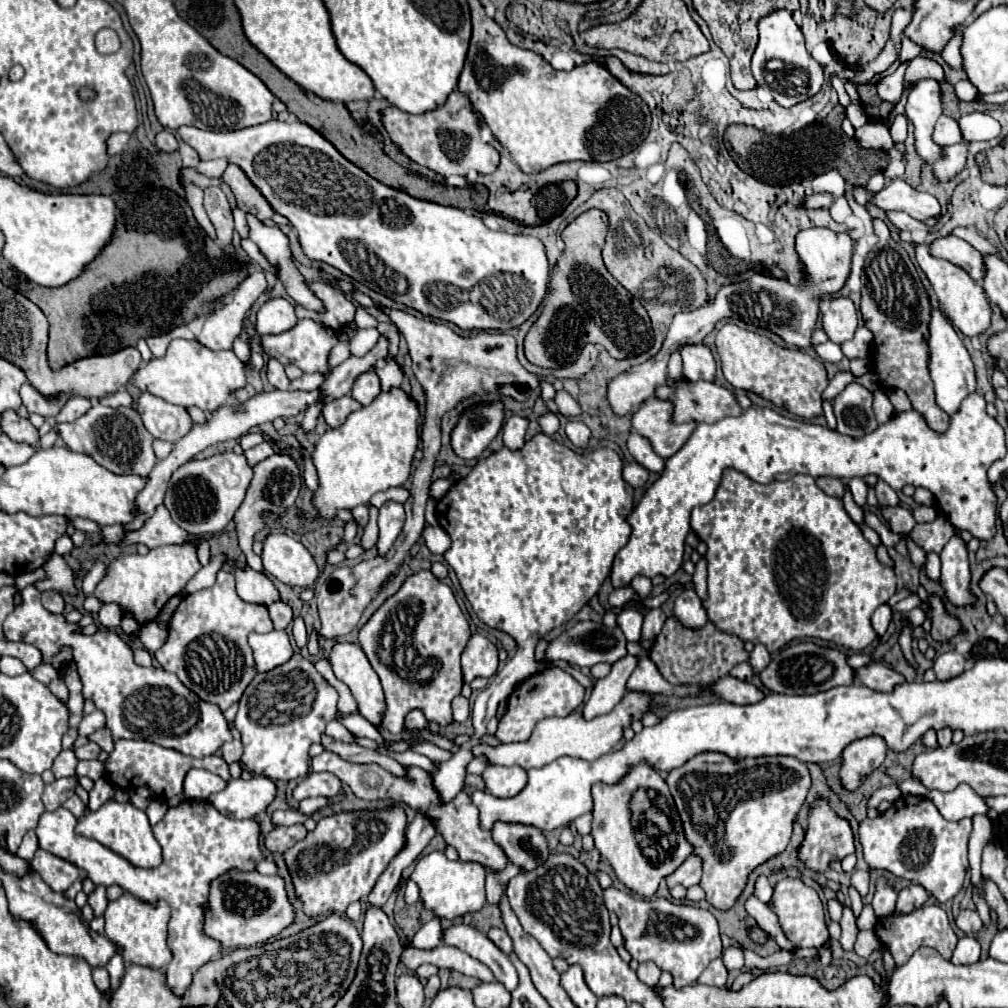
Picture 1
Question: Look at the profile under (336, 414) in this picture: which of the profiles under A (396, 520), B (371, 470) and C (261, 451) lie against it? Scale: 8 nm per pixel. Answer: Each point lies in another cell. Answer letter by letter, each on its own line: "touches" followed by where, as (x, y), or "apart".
A: apart
B: touches (346, 418)
C: apart

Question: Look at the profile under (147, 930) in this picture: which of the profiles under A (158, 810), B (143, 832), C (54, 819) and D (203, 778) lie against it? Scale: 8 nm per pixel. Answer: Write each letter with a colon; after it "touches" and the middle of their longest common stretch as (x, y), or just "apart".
A: apart
B: apart
C: touches (167, 923)
D: apart

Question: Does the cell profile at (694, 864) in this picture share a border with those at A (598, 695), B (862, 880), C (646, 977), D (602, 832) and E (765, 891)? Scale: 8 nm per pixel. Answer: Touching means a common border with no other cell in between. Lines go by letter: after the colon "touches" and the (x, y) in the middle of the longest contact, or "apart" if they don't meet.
A: apart
B: apart
C: apart
D: touches (679, 865)
E: apart

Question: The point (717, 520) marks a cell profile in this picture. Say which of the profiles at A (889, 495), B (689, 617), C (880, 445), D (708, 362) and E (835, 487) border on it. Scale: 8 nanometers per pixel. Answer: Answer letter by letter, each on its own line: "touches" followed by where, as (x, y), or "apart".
A: apart
B: touches (706, 612)
C: touches (750, 479)
D: apart
E: touches (824, 491)

